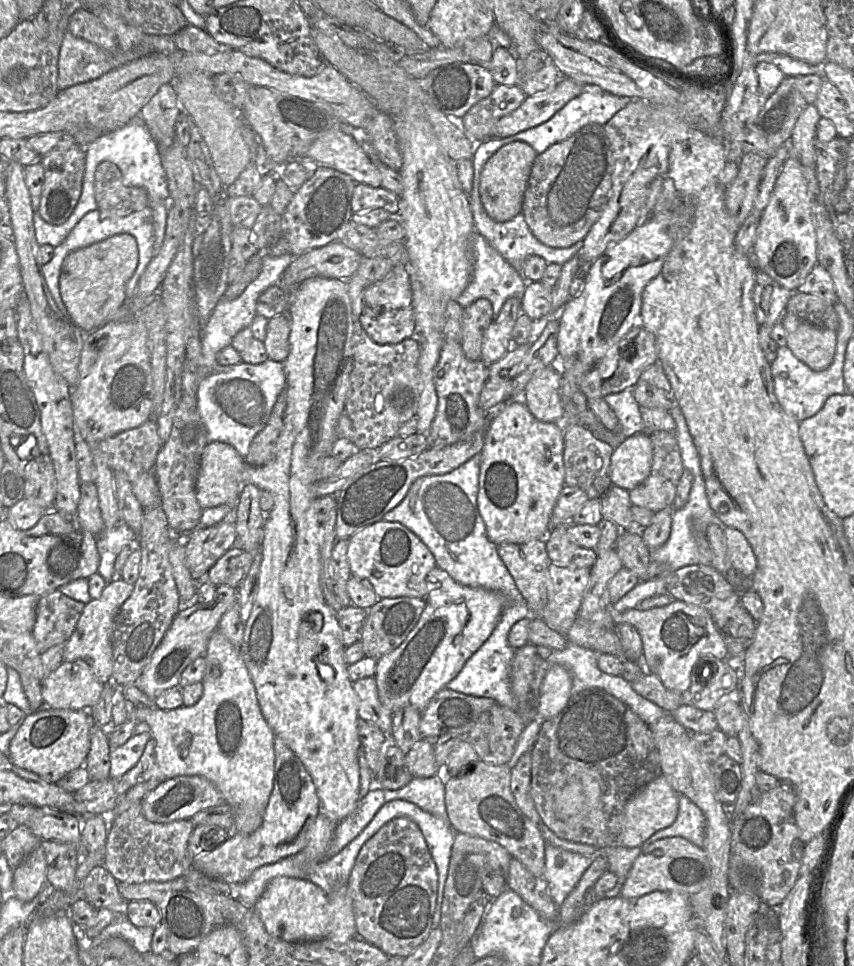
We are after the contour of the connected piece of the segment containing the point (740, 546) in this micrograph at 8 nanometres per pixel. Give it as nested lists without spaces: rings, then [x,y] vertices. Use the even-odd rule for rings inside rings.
[[[723,526],[727,554],[732,567],[742,576],[752,577],[757,568],[756,556],[742,532]]]

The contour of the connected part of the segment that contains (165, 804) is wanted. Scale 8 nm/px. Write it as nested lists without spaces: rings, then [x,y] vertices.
[[[178,776],[163,781],[142,801],[144,817],[153,823],[170,823],[191,819],[205,809],[226,803],[222,793],[208,779],[202,776]]]

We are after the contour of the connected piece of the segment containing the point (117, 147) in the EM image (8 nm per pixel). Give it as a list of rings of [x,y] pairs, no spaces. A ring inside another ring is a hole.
[[[136,117],[124,126],[101,135],[85,146],[85,155],[86,166],[82,192],[70,217],[60,225],[53,225],[43,220],[37,212],[34,213],[33,222],[38,245],[49,244],[53,247],[60,245],[86,213],[98,210],[94,194],[95,171],[101,162],[110,161],[120,169],[125,186],[142,187],[147,191],[149,207],[152,209],[154,244],[157,252],[165,238],[170,200],[169,181],[161,163],[160,148],[152,138],[142,118]]]

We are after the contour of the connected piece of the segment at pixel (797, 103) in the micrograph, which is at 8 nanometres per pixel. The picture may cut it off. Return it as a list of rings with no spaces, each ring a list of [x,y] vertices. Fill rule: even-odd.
[[[785,77],[777,90],[765,99],[754,124],[776,151],[781,145],[789,143],[794,126],[807,105],[805,98],[796,87],[796,77]]]

